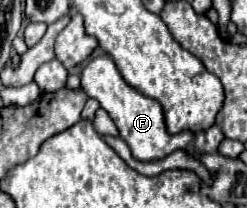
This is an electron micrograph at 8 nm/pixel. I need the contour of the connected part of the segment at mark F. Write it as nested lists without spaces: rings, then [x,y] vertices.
[[[101,55],[97,59],[93,59],[81,73],[81,89],[99,101],[99,105],[111,115],[111,119],[115,121],[121,139],[129,145],[131,153],[135,159],[139,161],[159,161],[165,159],[167,155],[171,155],[177,149],[185,149],[191,141],[193,141],[193,133],[181,131],[177,135],[171,135],[165,127],[165,119],[163,119],[163,109],[159,105],[159,101],[141,95],[137,89],[133,89],[119,73],[119,69],[115,67],[113,59],[109,55]]]

